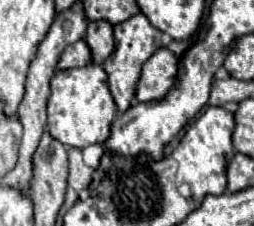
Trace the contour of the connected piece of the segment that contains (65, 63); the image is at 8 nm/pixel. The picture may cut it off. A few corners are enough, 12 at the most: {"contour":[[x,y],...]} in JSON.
{"contour":[[84,41],[68,45],[56,71],[84,67],[90,49]]}

